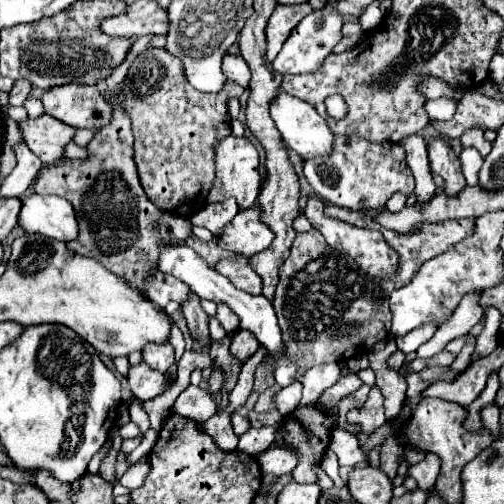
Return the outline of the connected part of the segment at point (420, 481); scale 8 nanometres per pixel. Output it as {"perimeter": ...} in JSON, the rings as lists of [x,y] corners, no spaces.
{"perimeter":[[[426,453],[425,459],[409,467],[407,473],[417,481],[418,488],[429,491],[435,485],[440,466],[440,459],[436,454]]]}

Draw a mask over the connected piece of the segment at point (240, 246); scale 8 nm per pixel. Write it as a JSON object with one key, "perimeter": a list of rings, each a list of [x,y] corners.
{"perimeter":[[[253,206],[241,210],[223,230],[219,246],[231,254],[253,256],[255,252],[265,250],[275,238],[273,230],[261,220],[261,208]]]}

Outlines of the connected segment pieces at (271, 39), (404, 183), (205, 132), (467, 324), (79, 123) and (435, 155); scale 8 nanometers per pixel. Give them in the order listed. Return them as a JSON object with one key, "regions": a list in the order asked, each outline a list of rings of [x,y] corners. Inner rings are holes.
{"regions":[[[[303,2],[303,4],[293,4],[293,6],[287,6],[287,4],[277,4],[271,18],[269,18],[269,24],[267,24],[267,60],[271,62],[277,52],[283,48],[287,36],[291,34],[291,30],[295,28],[295,24],[299,24],[307,14],[311,14],[313,8],[309,2]]],[[[335,136],[335,152],[323,160],[307,160],[303,162],[303,174],[309,180],[309,184],[313,186],[315,194],[319,194],[323,200],[337,204],[341,208],[349,208],[349,210],[365,210],[365,208],[379,208],[385,206],[387,200],[395,194],[401,192],[405,196],[413,194],[415,182],[411,176],[411,170],[407,168],[405,162],[405,148],[403,144],[371,144],[367,140],[359,140],[355,136]]],[[[149,48],[141,52],[123,82],[123,96],[121,102],[127,108],[127,114],[133,124],[133,160],[141,178],[141,186],[147,194],[147,198],[161,210],[179,214],[179,216],[191,216],[197,210],[203,208],[207,192],[215,178],[215,148],[217,144],[231,134],[229,128],[229,114],[227,114],[227,100],[241,96],[243,88],[235,82],[227,82],[221,92],[217,94],[203,94],[195,90],[183,72],[183,66],[179,58],[165,52],[165,48]]],[[[469,292],[467,296],[461,298],[457,308],[451,312],[451,316],[439,326],[435,336],[419,346],[417,356],[419,358],[429,358],[441,352],[451,340],[465,336],[481,318],[483,318],[483,308],[479,304],[481,294],[479,292]]],[[[53,86],[43,92],[41,102],[47,114],[73,128],[103,128],[111,120],[111,108],[97,86]]],[[[433,138],[427,146],[429,146],[431,170],[445,180],[445,184],[443,184],[445,196],[449,196],[449,198],[457,196],[463,188],[467,188],[459,158],[453,154],[451,146],[443,138]]]]}

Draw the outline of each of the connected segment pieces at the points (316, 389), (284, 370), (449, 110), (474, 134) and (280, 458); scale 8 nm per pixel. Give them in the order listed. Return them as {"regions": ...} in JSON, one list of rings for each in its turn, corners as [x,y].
{"regions":[[[[321,364],[317,368],[309,368],[303,378],[299,378],[299,382],[303,384],[303,398],[299,402],[297,408],[305,408],[305,406],[313,406],[315,400],[319,398],[319,394],[327,388],[331,388],[337,380],[341,378],[341,364],[337,368],[337,364]]],[[[279,356],[279,368],[277,368],[277,372],[275,372],[277,384],[279,384],[279,386],[289,386],[289,384],[293,384],[295,372],[297,372],[295,364],[293,364],[289,358]]],[[[429,100],[425,102],[425,112],[429,114],[429,118],[451,118],[455,114],[455,100]]],[[[469,128],[463,136],[461,136],[461,144],[463,146],[473,146],[481,152],[481,156],[487,156],[487,152],[491,150],[491,142],[485,140],[485,132],[481,128]]],[[[279,446],[269,448],[267,452],[263,452],[259,456],[261,470],[269,472],[269,474],[277,474],[277,476],[289,474],[297,466],[297,462],[299,462],[297,454],[291,448],[283,448],[283,446],[281,448]]]]}

